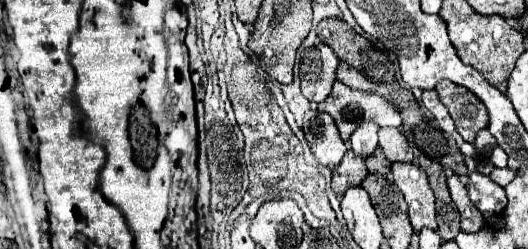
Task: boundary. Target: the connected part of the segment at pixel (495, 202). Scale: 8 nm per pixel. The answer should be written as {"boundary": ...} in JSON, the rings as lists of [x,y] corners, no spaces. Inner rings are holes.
{"boundary":[[[475,171],[475,173],[469,173],[467,181],[469,181],[467,183],[469,197],[481,213],[501,213],[507,207],[505,189],[493,183],[487,175],[481,175]]]}

